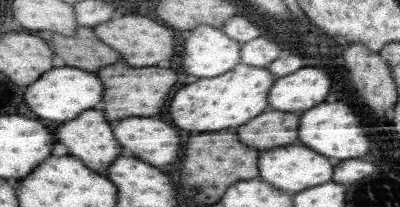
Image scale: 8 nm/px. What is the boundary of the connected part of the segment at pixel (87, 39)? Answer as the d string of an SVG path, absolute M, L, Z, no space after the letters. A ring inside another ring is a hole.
M78 26L75 37L64 36L61 34L53 34L52 48L56 51L57 57L62 59L62 65L77 65L77 69L89 69L91 73L99 71L102 67L117 63L122 59L122 55L113 49L109 44L101 41L97 37L93 28Z

